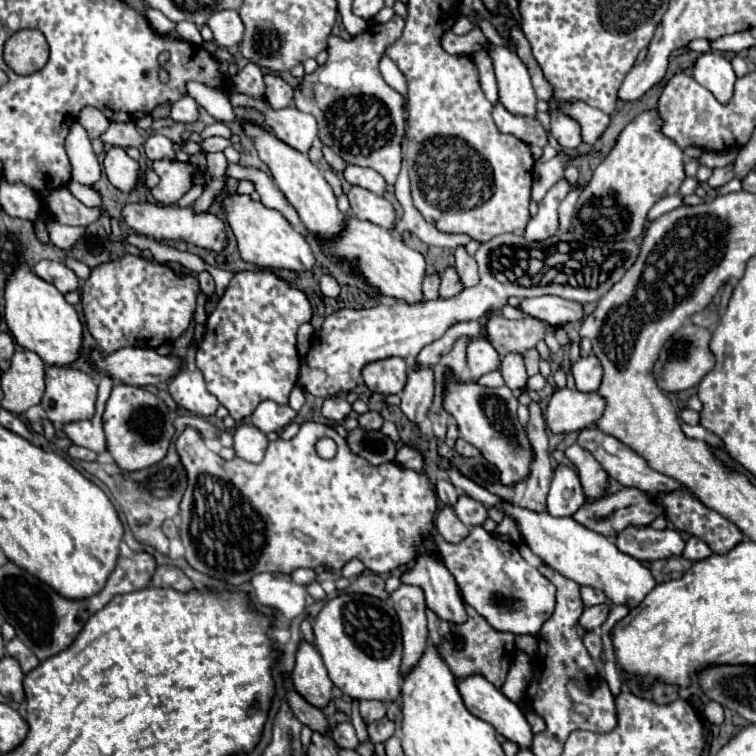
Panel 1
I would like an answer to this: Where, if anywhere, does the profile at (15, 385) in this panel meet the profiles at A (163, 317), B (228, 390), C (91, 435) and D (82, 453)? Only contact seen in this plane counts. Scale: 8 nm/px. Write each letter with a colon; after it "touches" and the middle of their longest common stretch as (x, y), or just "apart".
A: apart
B: apart
C: apart
D: apart

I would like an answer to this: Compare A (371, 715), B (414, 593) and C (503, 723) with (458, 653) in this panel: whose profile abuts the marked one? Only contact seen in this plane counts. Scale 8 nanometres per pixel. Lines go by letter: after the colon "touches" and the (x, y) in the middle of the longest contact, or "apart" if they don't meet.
A: apart
B: touches (427, 625)
C: touches (483, 676)

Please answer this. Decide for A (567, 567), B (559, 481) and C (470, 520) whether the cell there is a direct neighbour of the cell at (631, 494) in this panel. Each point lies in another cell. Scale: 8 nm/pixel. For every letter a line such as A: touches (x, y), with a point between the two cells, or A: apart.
A: touches (591, 529)
B: touches (578, 508)
C: apart

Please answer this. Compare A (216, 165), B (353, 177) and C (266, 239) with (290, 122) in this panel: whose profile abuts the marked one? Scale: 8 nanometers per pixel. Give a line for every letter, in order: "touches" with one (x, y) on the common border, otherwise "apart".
A: apart
B: apart
C: apart

